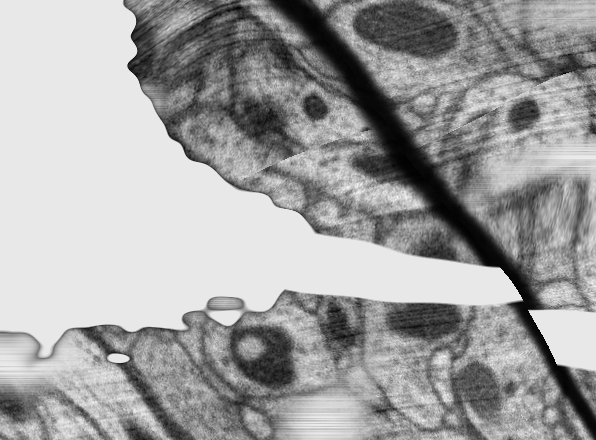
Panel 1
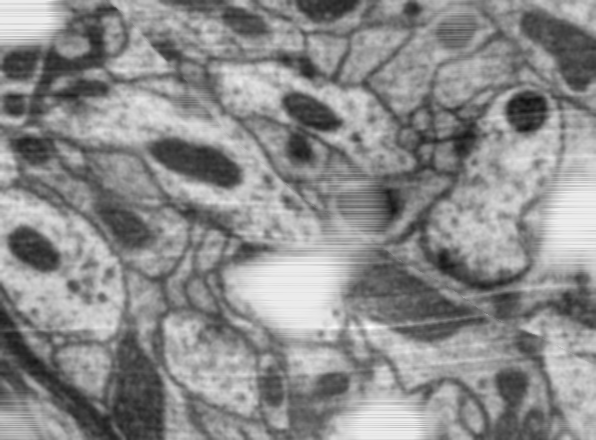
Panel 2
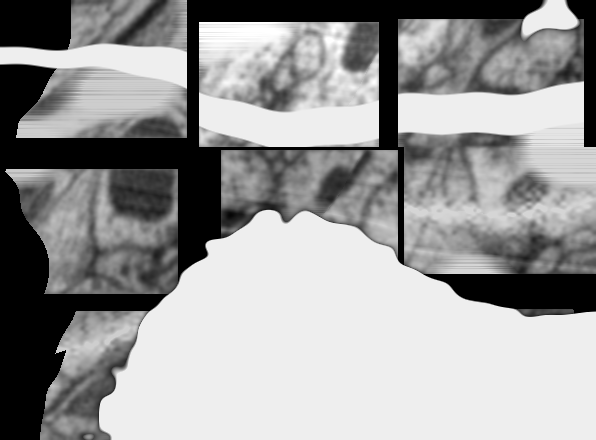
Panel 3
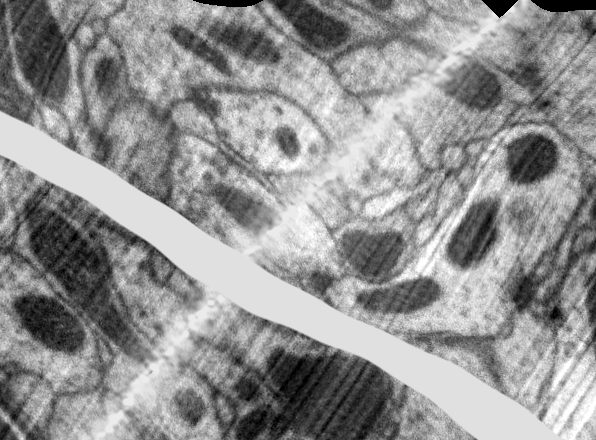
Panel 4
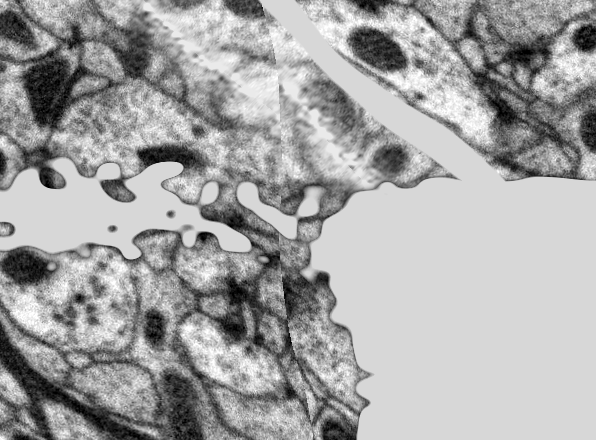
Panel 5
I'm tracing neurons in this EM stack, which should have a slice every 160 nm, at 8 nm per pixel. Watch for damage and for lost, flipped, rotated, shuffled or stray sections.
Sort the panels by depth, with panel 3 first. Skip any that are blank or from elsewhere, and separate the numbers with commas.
3, 1, 4, 2, 5

